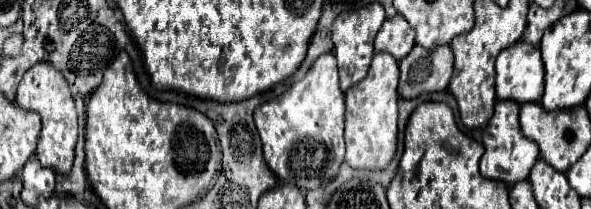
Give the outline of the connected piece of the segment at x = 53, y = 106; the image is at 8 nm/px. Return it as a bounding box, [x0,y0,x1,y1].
[16,62,76,174]

